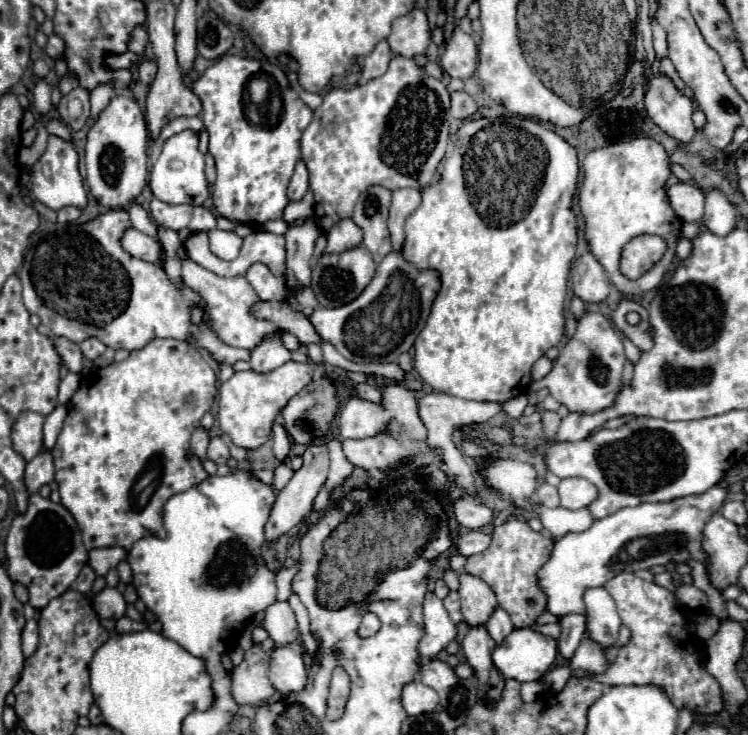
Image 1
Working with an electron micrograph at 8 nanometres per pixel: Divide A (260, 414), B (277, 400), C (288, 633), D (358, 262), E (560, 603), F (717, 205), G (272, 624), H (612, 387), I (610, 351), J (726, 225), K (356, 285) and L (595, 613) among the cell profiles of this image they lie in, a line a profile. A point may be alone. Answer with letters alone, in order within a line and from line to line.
A B
C G
D K
E
F J
H I
L

